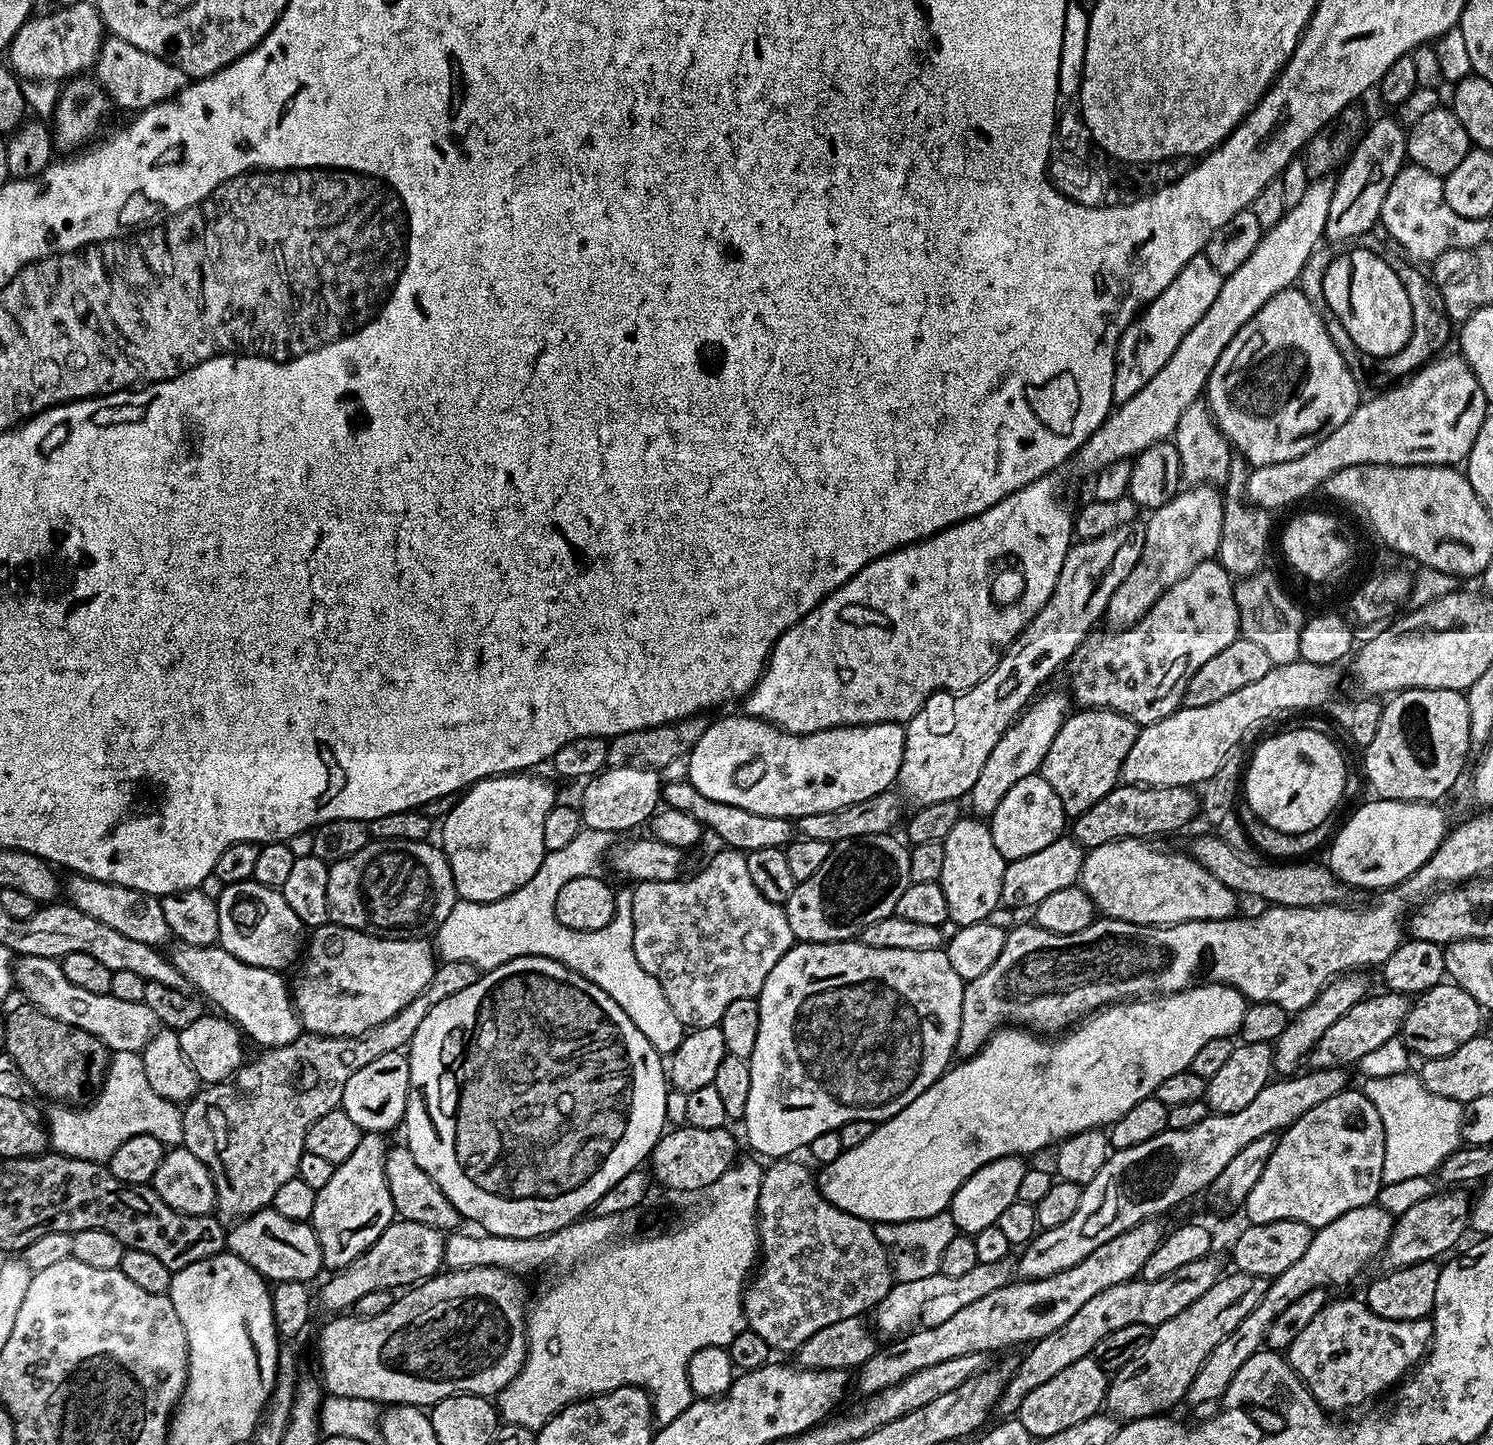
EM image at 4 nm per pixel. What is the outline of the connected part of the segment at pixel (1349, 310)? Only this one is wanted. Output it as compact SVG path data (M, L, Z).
M1352 246L1341 253L1340 256L1334 258L1330 262L1330 266L1325 270L1324 290L1326 302L1329 304L1329 308L1333 314L1337 316L1338 321L1342 322L1342 326L1346 328L1347 334L1350 334L1350 337L1353 338L1361 353L1368 358L1395 355L1398 353L1398 350L1402 350L1402 348L1406 346L1407 340L1411 336L1411 308L1410 301L1407 298L1407 287L1402 286L1402 282L1399 281L1399 276L1395 272L1393 265L1389 263L1389 261L1384 261L1381 256L1379 251L1372 252L1368 248L1357 248Z

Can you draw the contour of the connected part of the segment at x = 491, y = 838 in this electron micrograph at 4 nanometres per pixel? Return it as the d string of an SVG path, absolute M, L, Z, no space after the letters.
M505 774L479 780L455 801L457 804L453 803L449 807L442 818L441 824L444 825L438 828L439 843L452 871L459 899L473 900L479 904L500 900L526 886L526 882L534 878L538 866L542 866L545 853L542 826L546 823L546 814L550 814L550 810L558 803L558 796L550 781L532 775L536 774Z

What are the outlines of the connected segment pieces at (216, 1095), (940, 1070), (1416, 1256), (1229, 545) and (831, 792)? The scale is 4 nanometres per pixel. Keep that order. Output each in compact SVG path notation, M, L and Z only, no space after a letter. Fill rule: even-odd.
M445 960L437 967L436 973L430 978L426 990L422 990L422 994L418 994L418 998L414 998L414 1002L410 1002L410 1006L402 1006L402 1010L398 1010L398 1014L394 1014L394 1018L390 1018L386 1022L382 1022L378 1026L366 1030L361 1036L317 1036L315 1034L302 1034L294 1042L290 1042L286 1046L263 1049L259 1053L261 1056L257 1060L249 1059L229 1080L221 1080L218 1084L207 1085L207 1087L200 1090L191 1100L185 1103L182 1108L184 1114L182 1118L182 1130L184 1131L182 1144L183 1147L190 1150L190 1154L194 1154L194 1158L198 1158L198 1162L202 1162L212 1172L212 1181L216 1187L217 1199L215 1211L218 1213L219 1219L224 1222L245 1220L248 1216L252 1216L256 1212L260 1212L263 1208L269 1207L274 1198L274 1193L285 1182L290 1182L290 1178L296 1176L298 1162L305 1152L304 1143L306 1142L306 1134L310 1130L310 1126L314 1126L314 1122L318 1122L318 1118L322 1118L322 1114L330 1114L340 1108L342 1090L346 1090L346 1082L350 1082L351 1076L357 1070L362 1070L362 1066L367 1066L369 1062L374 1062L374 1058L382 1058L382 1054L390 1054L391 1052L407 1049L412 1043L414 1034L418 1034L418 1026L422 1026L422 1018L426 1018L429 1010L434 1006L438 1006L438 1002L446 1002L446 998L450 998L450 994L458 994L458 990L466 990L466 986L474 986L474 982L481 974L481 969L476 968L465 960L462 962Z
M855 939L835 944L793 943L792 949L778 958L778 966L770 970L758 997L758 1039L754 1042L754 1054L747 1060L750 1066L750 1098L746 1098L746 1114L742 1121L749 1146L761 1152L756 1153L761 1157L788 1158L796 1154L799 1148L800 1151L807 1149L818 1134L835 1132L846 1122L883 1122L898 1114L898 1110L906 1110L906 1106L910 1106L910 1102L914 1102L914 1098L925 1092L939 1076L943 1076L953 1063L958 1030L962 1026L965 983L965 980L958 978L954 966L950 966L950 958L943 947L934 950L878 950Z
M1440 1190L1431 1196L1422 1198L1422 1202L1414 1202L1410 1210L1395 1217L1392 1233L1382 1253L1384 1268L1405 1268L1418 1262L1436 1260L1443 1252L1451 1253L1456 1243L1470 1228L1470 1196L1464 1190Z
M1234 456L1231 460L1230 470L1222 485L1224 498L1222 534L1219 540L1219 550L1216 558L1219 564L1234 578L1252 576L1261 571L1268 550L1270 528L1272 522L1267 509L1259 505L1246 504L1248 490L1248 473L1250 466L1246 459Z
M747 714L740 716L724 716L721 720L713 719L708 725L706 734L698 738L698 746L686 758L688 773L686 779L689 784L706 798L714 802L724 802L730 806L742 806L742 810L750 810L754 814L770 814L771 816L787 816L799 818L810 814L822 814L826 810L838 810L842 806L850 806L854 802L866 802L866 798L874 798L879 792L889 791L896 784L896 776L902 766L904 753L904 728L898 724L854 724L843 728L827 728L821 732L808 732L804 736L796 736L792 732L782 732L775 724L768 724L765 720Z

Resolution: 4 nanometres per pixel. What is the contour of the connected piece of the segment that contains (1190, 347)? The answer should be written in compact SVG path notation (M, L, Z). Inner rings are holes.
M1316 178L1308 183L1306 194L1302 194L1302 199L1294 207L1288 209L1276 225L1265 231L1254 254L1250 254L1250 258L1246 258L1246 262L1242 262L1242 266L1238 266L1234 274L1221 279L1218 298L1214 298L1210 310L1206 310L1206 314L1202 314L1202 318L1198 318L1198 322L1190 326L1190 334L1186 334L1186 338L1178 342L1178 350L1174 350L1174 354L1166 358L1166 366L1162 366L1162 370L1158 370L1158 374L1154 374L1154 378L1150 378L1150 382L1146 382L1146 386L1142 386L1142 390L1138 390L1134 398L1119 405L1100 429L1080 447L1074 457L1078 471L1095 474L1107 464L1135 458L1142 450L1146 450L1160 440L1168 440L1175 433L1178 418L1186 414L1186 406L1201 399L1202 393L1208 387L1208 379L1218 358L1222 358L1222 350L1226 350L1234 334L1238 334L1238 330L1242 330L1242 326L1246 326L1246 322L1250 322L1250 318L1254 318L1254 314L1258 314L1258 310L1262 310L1262 306L1266 306L1266 302L1270 302L1274 294L1293 287L1299 281L1307 259L1310 258L1312 252L1321 247L1325 239L1326 218L1330 218L1330 202L1334 198L1335 189L1336 181L1332 178Z

